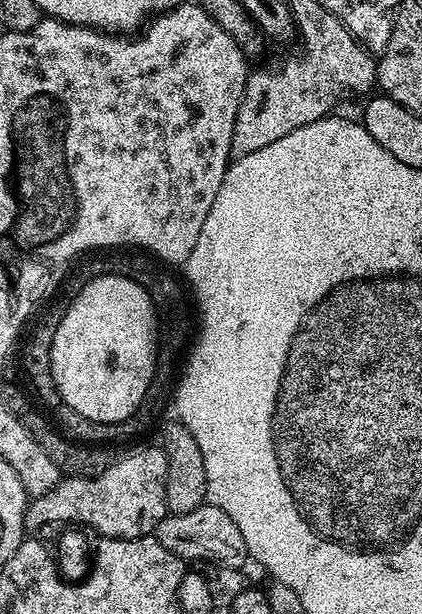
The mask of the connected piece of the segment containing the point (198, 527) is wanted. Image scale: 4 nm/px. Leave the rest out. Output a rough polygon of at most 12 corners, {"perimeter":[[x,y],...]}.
{"perimeter":[[209,503],[152,534],[183,562],[248,561],[240,527]]}

